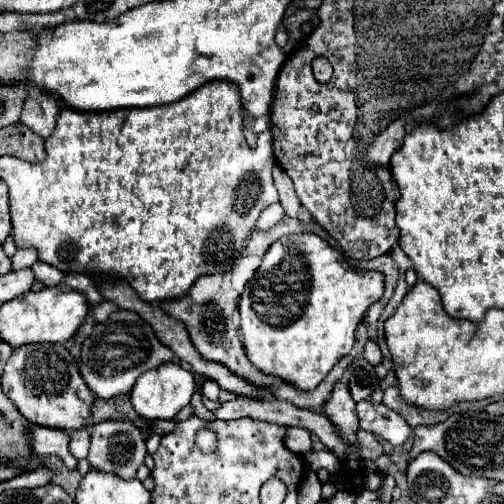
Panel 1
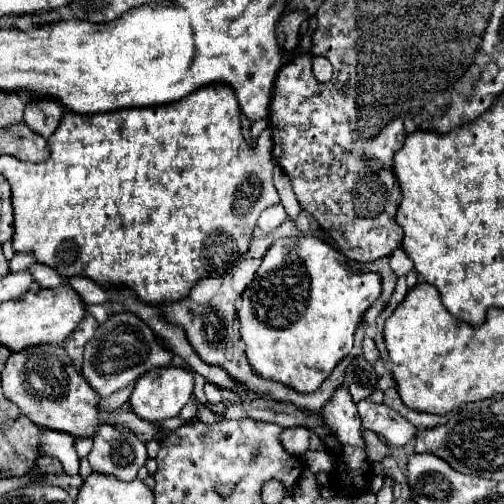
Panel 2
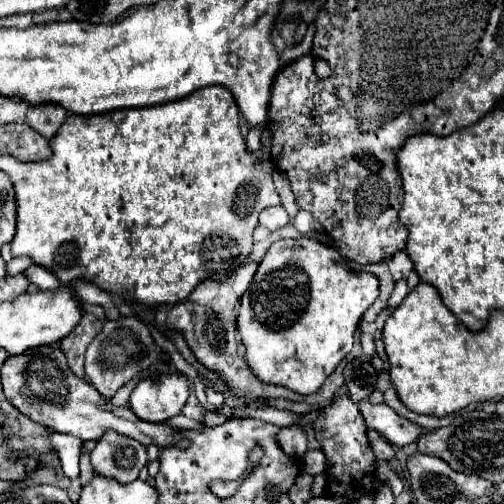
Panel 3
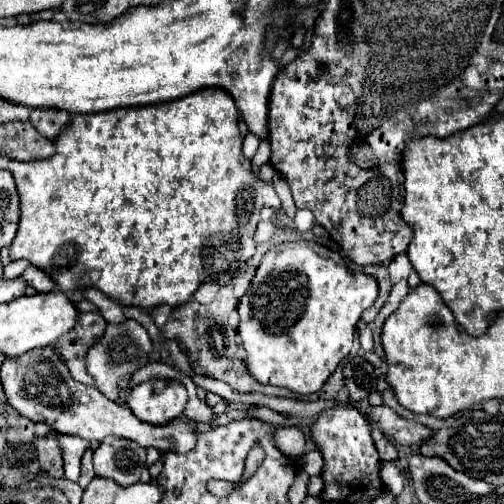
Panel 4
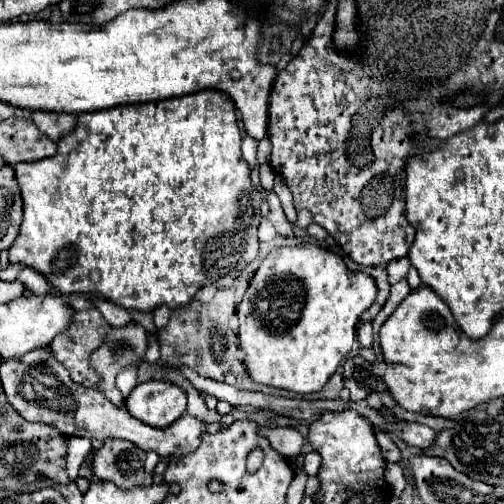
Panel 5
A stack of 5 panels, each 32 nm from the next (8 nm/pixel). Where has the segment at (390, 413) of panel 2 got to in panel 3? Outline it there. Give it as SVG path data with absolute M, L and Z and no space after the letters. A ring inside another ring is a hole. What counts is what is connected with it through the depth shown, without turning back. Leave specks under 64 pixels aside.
M360 402L360 412L366 420L366 424L374 430L378 430L388 442L394 446L406 446L412 442L418 442L418 438L426 432L422 426L398 416L390 406L386 404L370 404Z

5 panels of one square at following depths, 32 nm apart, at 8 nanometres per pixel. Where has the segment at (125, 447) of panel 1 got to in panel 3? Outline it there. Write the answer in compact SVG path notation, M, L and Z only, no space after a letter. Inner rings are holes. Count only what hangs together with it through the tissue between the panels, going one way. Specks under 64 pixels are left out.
M106 432L92 450L94 472L114 478L120 484L134 482L146 464L146 448L136 444L136 440L128 440L128 436L116 436L114 432Z

